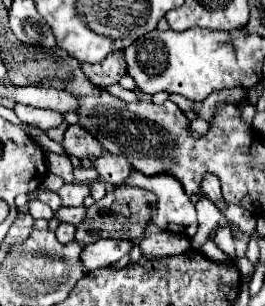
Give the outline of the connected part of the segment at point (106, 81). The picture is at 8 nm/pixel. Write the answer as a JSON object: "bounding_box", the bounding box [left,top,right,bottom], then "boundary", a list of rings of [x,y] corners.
{"bounding_box":[82,51,126,87],"boundary":[[[116,51],[100,63],[82,63],[82,71],[96,87],[108,87],[126,75],[126,63],[122,51]]]}

